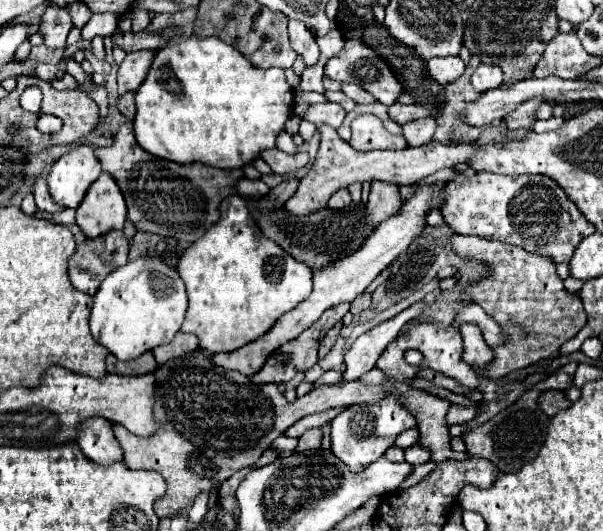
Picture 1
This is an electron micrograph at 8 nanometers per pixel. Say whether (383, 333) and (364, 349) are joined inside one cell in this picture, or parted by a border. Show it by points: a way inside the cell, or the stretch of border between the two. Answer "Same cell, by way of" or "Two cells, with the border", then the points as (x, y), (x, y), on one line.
Same cell, by way of (374, 342)

